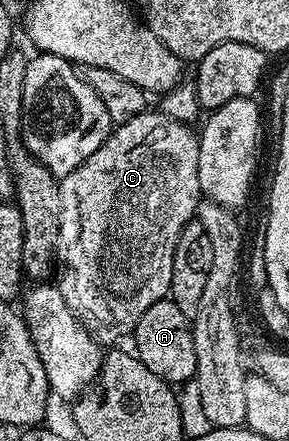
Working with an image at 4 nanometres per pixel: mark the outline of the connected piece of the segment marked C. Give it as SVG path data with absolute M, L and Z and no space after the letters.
M146 110L140 112L135 118L131 118L125 124L118 124L110 131L99 150L91 154L80 166L71 174L60 177L59 187L61 190L61 209L57 219L57 247L55 249L56 259L61 264L61 281L59 287L61 296L65 300L65 305L69 307L70 312L77 317L78 321L98 341L117 340L120 336L128 337L136 328L139 318L155 302L166 299L169 296L169 287L171 286L171 266L175 258L175 242L179 242L179 234L187 222L198 215L199 205L203 200L203 193L199 186L199 136L196 131L193 132L188 123L180 120L172 120L160 110Z

